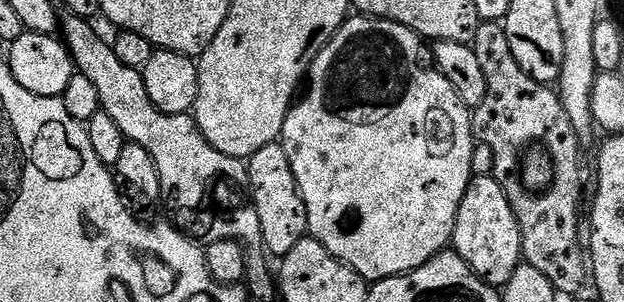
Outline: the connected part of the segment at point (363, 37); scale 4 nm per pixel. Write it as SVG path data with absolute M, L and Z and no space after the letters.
M350 16L337 29L336 36L318 52L307 75L309 91L305 95L302 93L299 101L289 107L289 114L281 129L279 141L287 152L287 160L291 160L291 172L307 208L309 234L316 242L323 244L323 248L327 248L331 256L359 272L359 276L363 276L369 284L400 274L409 274L415 268L430 262L452 243L455 216L459 216L459 204L463 204L463 196L475 177L472 170L475 139L470 107L461 103L451 80L447 80L447 76L443 76L433 65L430 47L411 28L386 18Z

